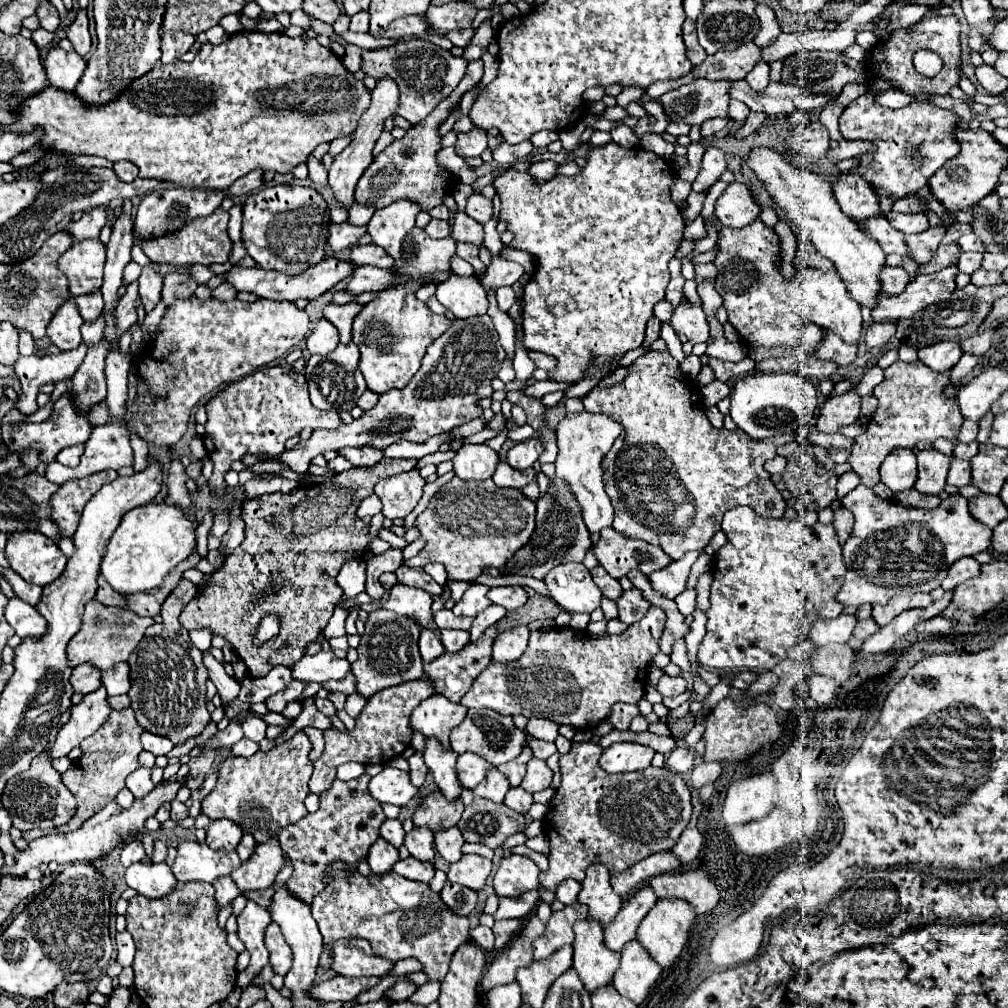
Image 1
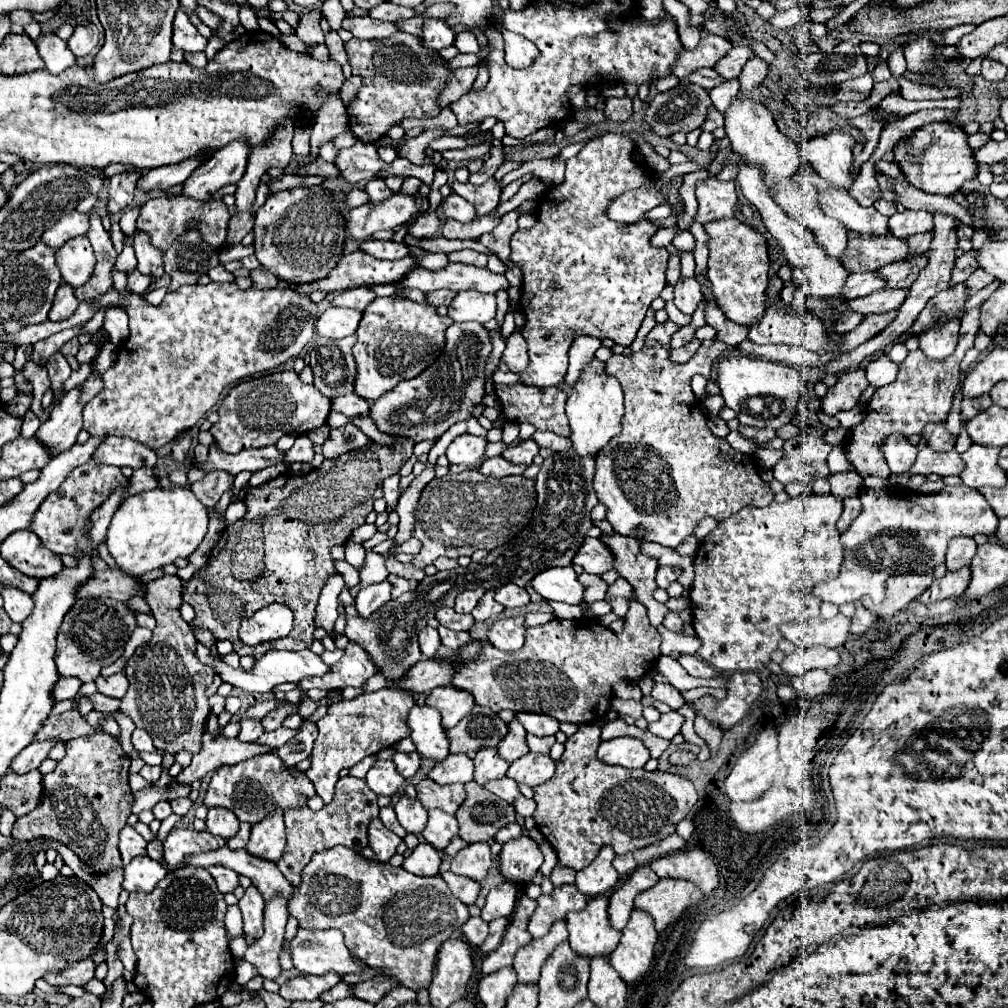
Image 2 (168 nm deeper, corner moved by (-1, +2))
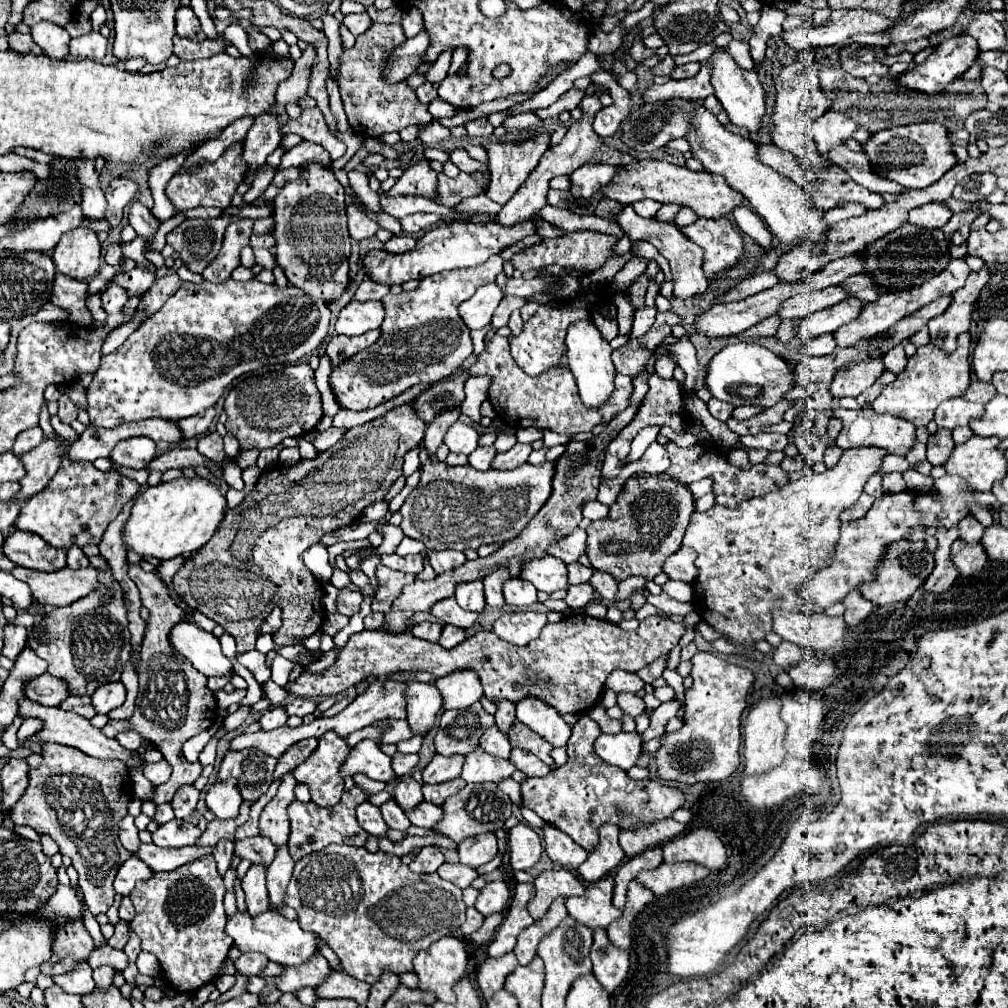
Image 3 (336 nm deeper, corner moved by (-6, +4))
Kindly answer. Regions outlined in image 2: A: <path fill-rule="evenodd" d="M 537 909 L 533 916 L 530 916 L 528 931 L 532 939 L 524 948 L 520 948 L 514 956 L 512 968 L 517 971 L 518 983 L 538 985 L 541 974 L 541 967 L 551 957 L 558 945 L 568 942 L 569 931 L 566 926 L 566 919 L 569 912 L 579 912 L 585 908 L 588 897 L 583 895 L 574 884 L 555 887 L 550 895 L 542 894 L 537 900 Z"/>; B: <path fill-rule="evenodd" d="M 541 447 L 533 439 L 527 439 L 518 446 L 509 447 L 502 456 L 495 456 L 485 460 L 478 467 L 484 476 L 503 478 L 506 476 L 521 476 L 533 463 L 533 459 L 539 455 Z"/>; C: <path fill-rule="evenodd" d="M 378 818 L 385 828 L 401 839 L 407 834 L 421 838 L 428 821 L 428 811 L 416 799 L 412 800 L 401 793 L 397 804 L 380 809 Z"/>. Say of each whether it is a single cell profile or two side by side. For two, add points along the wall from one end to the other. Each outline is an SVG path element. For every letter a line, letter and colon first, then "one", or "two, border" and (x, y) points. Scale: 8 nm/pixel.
A: two, border (565, 921), (559, 919), (546, 934), (532, 939)
B: two, border (502, 454), (511, 463), (528, 466)
C: two, border (392, 805), (396, 819), (408, 833)

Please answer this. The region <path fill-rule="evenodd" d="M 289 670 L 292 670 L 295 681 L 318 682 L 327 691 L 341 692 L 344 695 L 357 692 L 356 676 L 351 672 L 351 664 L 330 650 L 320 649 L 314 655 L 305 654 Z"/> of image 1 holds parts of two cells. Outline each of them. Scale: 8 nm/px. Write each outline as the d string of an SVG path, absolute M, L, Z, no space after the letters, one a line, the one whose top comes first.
M319 650L314 655L305 654L293 663L292 678L301 682L328 682L345 678L345 674L351 671L351 664L346 658L338 658L330 650Z
M349 671L345 674L345 678L323 682L321 683L321 687L330 692L341 692L344 695L352 695L354 692L357 692L356 676Z

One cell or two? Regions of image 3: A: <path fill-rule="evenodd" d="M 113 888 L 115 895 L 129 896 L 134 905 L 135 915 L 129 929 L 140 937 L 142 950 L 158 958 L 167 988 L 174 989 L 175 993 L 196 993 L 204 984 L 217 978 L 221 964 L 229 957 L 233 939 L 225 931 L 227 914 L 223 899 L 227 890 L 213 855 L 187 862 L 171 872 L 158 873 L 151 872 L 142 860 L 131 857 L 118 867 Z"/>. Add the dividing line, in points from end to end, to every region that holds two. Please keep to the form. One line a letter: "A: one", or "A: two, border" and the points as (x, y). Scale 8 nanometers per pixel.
A: two, border (155, 873), (144, 880), (140, 880), (131, 889), (129, 895)

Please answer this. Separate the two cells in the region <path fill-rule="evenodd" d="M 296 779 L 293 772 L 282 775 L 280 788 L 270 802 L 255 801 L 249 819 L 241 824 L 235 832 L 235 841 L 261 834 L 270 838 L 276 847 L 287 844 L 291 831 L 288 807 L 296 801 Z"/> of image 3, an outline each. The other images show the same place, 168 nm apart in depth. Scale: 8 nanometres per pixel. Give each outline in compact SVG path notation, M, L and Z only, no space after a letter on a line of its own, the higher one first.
M293 772L282 775L276 795L264 806L259 817L259 833L280 847L287 844L291 831L288 807L296 801Z
M264 800L255 801L251 808L249 819L244 824L241 824L235 832L235 841L241 841L259 834L259 817L266 804L268 802L264 802Z

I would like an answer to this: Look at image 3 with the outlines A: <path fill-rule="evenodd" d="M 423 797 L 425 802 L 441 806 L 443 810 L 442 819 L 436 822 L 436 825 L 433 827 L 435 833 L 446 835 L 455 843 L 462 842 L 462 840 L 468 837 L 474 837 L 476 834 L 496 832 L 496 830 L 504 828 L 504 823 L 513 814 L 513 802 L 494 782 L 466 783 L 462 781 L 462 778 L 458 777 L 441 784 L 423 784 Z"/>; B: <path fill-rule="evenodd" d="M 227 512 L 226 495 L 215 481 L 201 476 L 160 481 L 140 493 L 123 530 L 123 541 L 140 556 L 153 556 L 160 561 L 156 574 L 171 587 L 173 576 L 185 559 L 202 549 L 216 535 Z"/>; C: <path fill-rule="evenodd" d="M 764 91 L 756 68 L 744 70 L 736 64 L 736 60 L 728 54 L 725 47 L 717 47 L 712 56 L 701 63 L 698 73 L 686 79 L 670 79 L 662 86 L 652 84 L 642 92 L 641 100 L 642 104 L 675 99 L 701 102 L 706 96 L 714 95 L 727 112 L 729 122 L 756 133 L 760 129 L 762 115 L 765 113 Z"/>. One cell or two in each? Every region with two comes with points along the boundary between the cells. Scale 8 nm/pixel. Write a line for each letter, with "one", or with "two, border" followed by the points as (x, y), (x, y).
A: two, border (466, 783), (453, 795), (441, 805)
B: two, border (186, 557), (178, 555), (159, 560)
C: two, border (701, 65), (704, 64), (709, 70), (713, 94)

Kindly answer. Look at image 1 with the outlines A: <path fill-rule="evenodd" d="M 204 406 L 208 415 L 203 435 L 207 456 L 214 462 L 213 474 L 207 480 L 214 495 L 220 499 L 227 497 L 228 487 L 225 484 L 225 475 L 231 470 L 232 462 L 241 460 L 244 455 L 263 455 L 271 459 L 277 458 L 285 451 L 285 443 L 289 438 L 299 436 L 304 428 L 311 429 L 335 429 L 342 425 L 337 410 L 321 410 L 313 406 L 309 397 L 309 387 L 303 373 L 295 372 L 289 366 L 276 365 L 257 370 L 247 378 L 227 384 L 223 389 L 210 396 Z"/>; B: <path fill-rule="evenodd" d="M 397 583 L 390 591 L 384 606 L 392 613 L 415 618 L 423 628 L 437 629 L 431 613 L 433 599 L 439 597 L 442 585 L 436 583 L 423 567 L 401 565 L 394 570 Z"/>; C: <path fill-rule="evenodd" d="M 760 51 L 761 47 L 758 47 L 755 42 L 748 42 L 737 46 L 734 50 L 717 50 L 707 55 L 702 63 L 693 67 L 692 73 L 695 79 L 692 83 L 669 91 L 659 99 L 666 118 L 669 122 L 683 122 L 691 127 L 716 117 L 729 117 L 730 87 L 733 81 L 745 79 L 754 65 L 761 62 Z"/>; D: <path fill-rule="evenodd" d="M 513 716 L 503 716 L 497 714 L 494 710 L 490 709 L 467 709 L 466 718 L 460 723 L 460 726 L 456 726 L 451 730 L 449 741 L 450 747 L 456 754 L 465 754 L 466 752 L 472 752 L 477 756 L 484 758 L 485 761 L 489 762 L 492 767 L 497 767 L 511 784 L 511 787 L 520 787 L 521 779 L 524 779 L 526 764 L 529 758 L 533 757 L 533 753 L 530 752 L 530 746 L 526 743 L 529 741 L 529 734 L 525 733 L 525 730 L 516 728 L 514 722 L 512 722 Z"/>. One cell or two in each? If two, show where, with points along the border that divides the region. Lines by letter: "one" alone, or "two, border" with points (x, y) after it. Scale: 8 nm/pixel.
A: one
B: two, border (397, 583), (420, 587), (433, 598)
C: two, border (695, 79), (730, 79), (732, 81)
D: two, border (525, 743), (514, 758), (496, 766)

